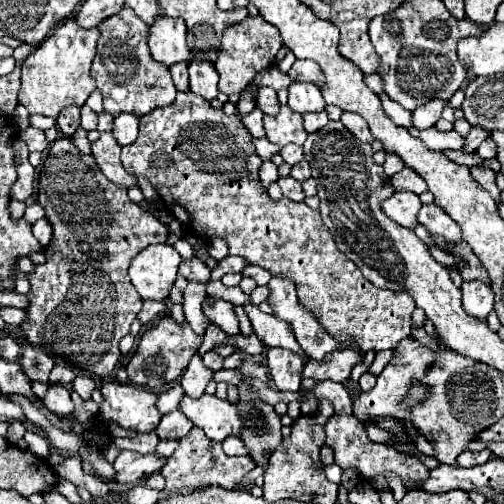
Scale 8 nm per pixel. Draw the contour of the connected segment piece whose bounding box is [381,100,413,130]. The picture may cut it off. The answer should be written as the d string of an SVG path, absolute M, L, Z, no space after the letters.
M381 100L381 102L385 106L385 114L389 114L389 118L393 118L395 124L401 124L407 130L413 130L413 118L411 118L409 110L399 106L395 100Z

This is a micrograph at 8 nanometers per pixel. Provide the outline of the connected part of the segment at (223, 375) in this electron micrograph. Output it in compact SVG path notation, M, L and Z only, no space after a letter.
M217 370L217 372L213 372L213 380L215 382L231 382L237 386L241 376L235 370Z

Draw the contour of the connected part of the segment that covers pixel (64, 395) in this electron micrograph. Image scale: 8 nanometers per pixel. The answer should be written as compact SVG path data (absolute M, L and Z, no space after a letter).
M61 384L49 386L43 402L51 412L61 414L61 416L67 416L67 414L73 412L73 402L71 402L71 396L69 396L69 390Z

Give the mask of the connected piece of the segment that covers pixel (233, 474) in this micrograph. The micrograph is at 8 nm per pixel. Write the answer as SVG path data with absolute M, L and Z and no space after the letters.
M191 428L191 432L183 438L179 438L177 450L165 460L165 466L161 468L161 474L167 482L165 490L175 492L185 486L195 486L195 484L217 484L221 488L237 488L243 478L247 476L249 470L255 468L255 462L251 456L227 456L221 448L221 442L209 440L201 428Z

